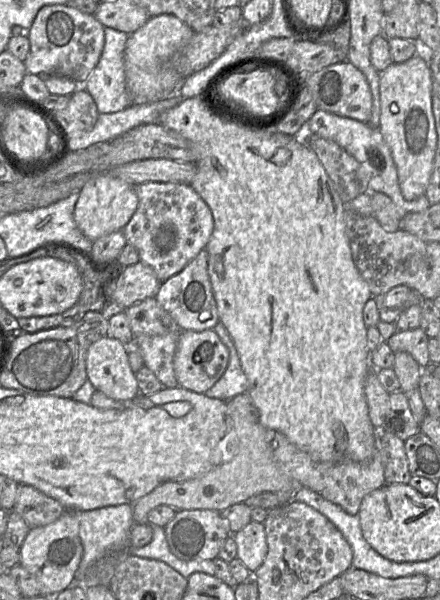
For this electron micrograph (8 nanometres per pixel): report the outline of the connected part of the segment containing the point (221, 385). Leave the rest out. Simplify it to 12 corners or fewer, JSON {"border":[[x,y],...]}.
{"border":[[224,324],[213,330],[229,350],[223,375],[205,394],[227,402],[247,391],[248,380]]}

